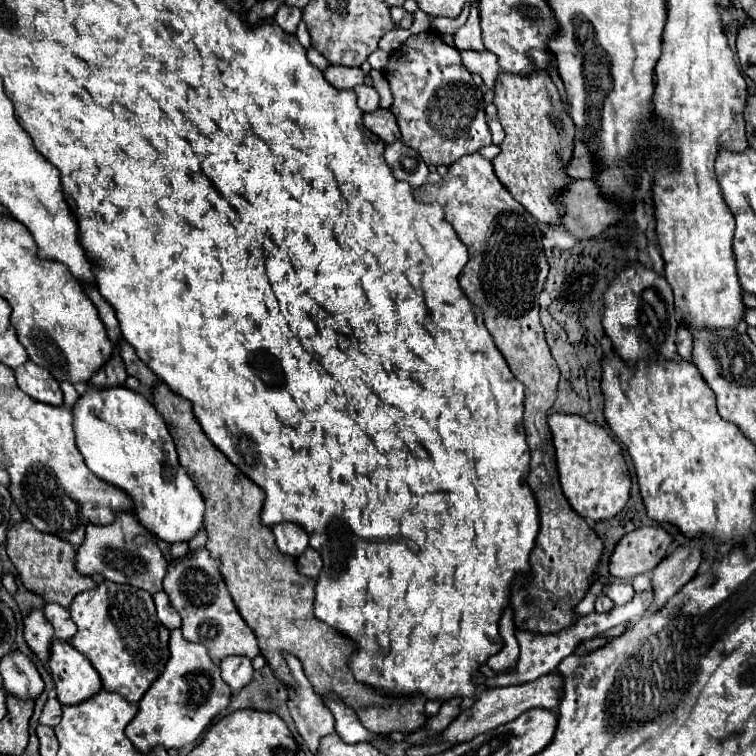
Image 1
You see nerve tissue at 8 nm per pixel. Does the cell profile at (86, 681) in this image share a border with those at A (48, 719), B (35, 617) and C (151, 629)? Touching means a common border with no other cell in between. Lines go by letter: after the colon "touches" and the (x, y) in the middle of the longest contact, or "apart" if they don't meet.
A: touches (57, 699)
B: touches (49, 650)
C: touches (89, 661)

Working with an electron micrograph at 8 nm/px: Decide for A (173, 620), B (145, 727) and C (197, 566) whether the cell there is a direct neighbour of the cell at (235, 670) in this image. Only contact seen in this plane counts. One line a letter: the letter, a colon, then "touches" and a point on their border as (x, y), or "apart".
A: apart
B: touches (223, 678)
C: touches (237, 655)

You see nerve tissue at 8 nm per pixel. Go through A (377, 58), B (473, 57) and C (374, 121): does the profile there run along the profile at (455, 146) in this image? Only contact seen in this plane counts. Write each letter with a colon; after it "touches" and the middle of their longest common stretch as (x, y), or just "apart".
A: touches (387, 62)
B: touches (463, 62)
C: touches (396, 122)

